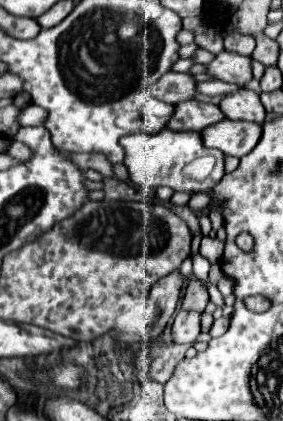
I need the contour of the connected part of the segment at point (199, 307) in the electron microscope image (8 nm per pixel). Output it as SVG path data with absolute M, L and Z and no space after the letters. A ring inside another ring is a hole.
M191 279L187 289L185 289L185 295L183 295L183 301L181 301L181 307L183 309L195 309L195 311L205 311L205 305L209 303L209 293L207 293L207 285L199 279Z

